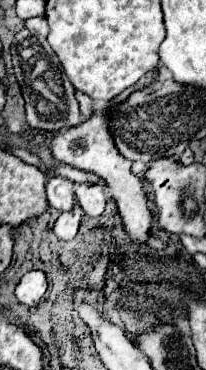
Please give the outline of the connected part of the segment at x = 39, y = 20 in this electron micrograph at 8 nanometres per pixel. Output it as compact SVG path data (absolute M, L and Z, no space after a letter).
M36 16L36 18L28 18L28 20L26 20L26 28L36 30L36 32L42 34L42 36L48 36L48 24L46 24L46 18L44 17Z

